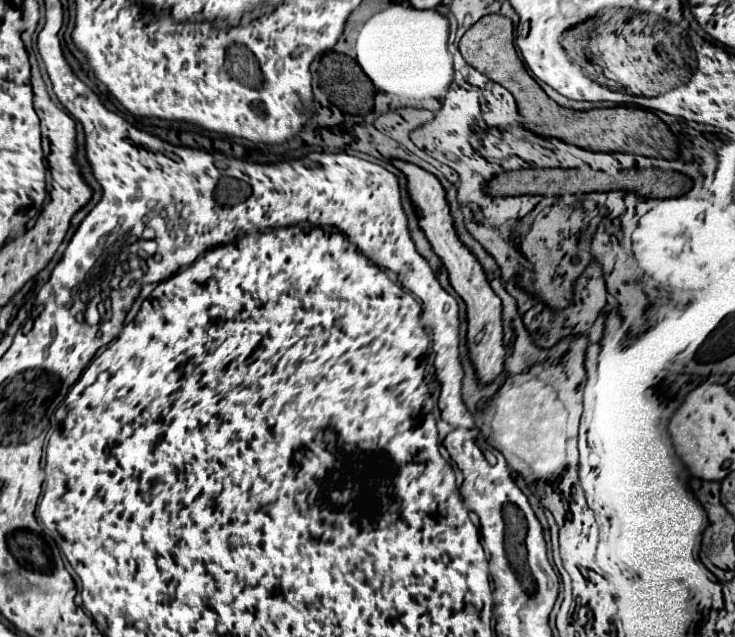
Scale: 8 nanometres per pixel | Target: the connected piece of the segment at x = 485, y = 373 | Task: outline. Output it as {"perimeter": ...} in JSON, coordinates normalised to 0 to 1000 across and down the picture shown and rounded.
{"perimeter":[[[535,251],[535,257],[551,270],[554,276],[554,295],[559,305],[559,314],[570,333],[570,355],[578,364],[581,377],[586,380],[592,399],[600,405],[600,411],[605,414],[608,427],[611,427],[611,443],[616,449],[616,455],[633,471],[635,477],[635,502],[638,502],[638,524],[635,524],[635,537],[638,537],[638,553],[641,553],[641,565],[646,571],[652,600],[663,603],[668,597],[673,597],[682,584],[684,584],[684,559],[687,559],[687,546],[684,546],[684,484],[682,484],[682,471],[679,465],[668,455],[660,424],[654,418],[654,411],[649,408],[649,402],[624,377],[619,352],[616,352],[616,339],[611,330],[611,317],[605,311],[605,298],[600,292],[600,286],[584,273],[581,267],[556,257],[556,254],[546,254],[546,251]]]}

